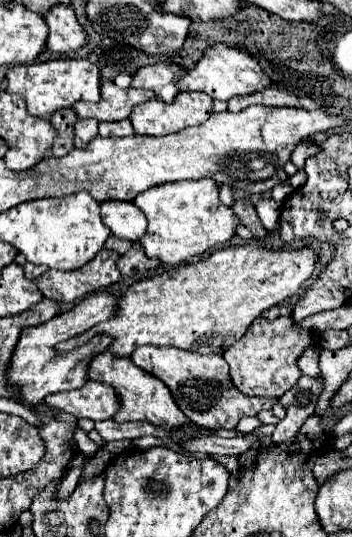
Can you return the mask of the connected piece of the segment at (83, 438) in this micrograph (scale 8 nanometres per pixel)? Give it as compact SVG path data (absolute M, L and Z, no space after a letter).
M75 426L73 438L75 438L75 444L77 444L77 448L79 448L79 450L81 450L85 456L93 456L93 454L97 452L97 446L95 446L95 442L91 442L91 440L87 438L87 432L85 432L85 430L81 430L79 426Z

